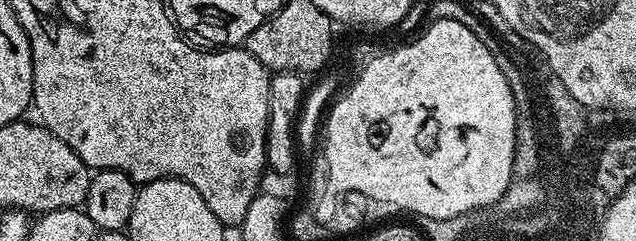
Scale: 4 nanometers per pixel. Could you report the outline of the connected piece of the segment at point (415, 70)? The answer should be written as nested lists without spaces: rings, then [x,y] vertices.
[[[455,20],[435,21],[427,28],[418,40],[370,57],[360,69],[362,72],[358,74],[357,81],[349,89],[346,87],[328,105],[329,117],[323,120],[323,137],[327,140],[327,171],[333,172],[333,184],[341,184],[341,188],[361,188],[361,192],[366,192],[368,196],[381,196],[381,200],[390,200],[392,204],[405,204],[405,208],[415,209],[414,217],[421,212],[429,212],[429,216],[451,219],[495,203],[509,189],[516,154],[516,106],[507,78],[491,51],[475,34]]]

